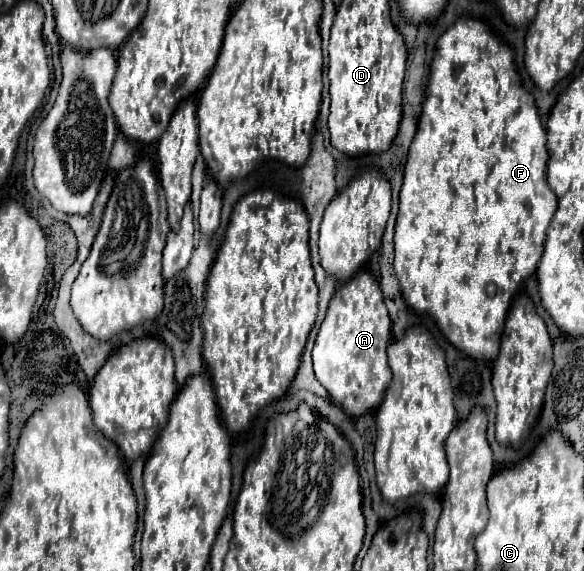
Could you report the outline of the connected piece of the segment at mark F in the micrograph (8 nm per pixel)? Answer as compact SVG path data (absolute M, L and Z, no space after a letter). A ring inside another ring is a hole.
M459 18L439 38L429 66L427 96L405 164L393 266L405 302L431 314L445 338L471 358L497 358L511 300L541 260L545 232L557 210L557 198L545 180L547 162L545 128L515 70L513 50L503 46L485 22ZM489 282L497 286L495 298L485 294Z

